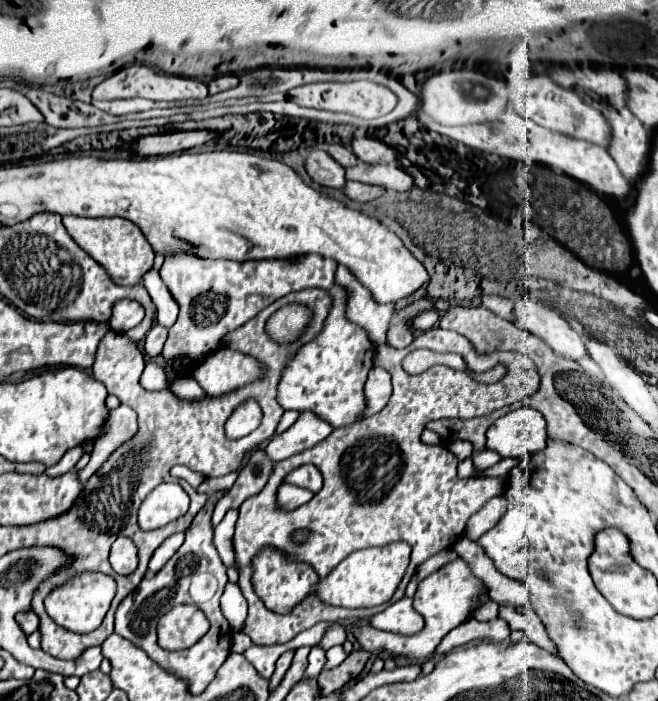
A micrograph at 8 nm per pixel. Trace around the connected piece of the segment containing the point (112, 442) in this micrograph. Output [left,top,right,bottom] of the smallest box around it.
[79,405,137,483]

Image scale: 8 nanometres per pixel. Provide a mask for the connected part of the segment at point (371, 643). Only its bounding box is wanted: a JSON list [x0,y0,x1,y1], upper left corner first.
[352,559,485,661]

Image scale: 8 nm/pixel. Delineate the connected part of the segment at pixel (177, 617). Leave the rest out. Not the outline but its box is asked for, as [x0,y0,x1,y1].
[159,604,209,651]

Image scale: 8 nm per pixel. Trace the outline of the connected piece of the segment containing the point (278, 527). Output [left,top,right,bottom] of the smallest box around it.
[233,329,539,645]

